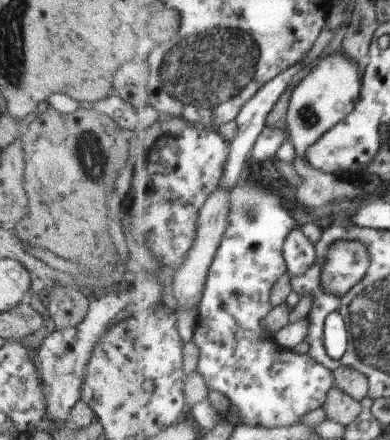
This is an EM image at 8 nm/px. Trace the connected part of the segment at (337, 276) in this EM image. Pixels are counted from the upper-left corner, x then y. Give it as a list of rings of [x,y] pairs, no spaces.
[[[337,240],[326,254],[326,266],[322,274],[324,292],[348,294],[354,289],[370,268],[368,248],[358,241]]]

